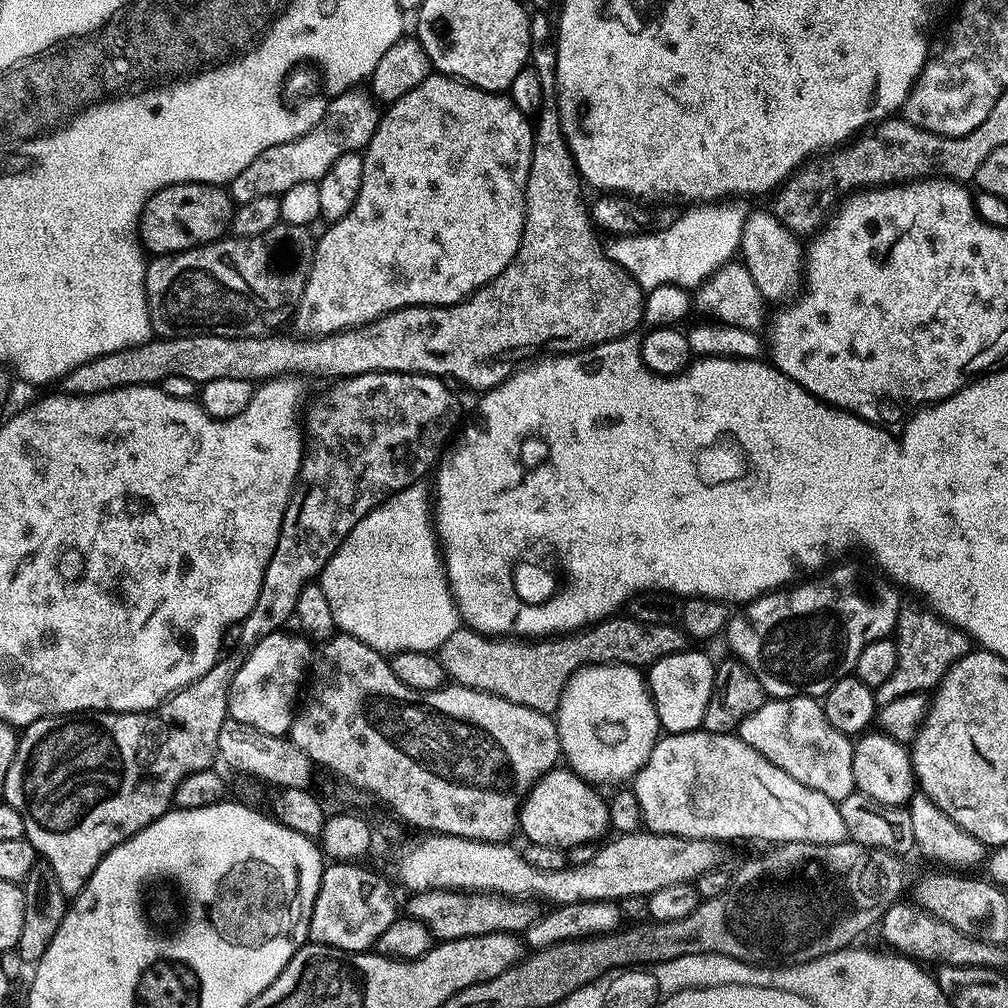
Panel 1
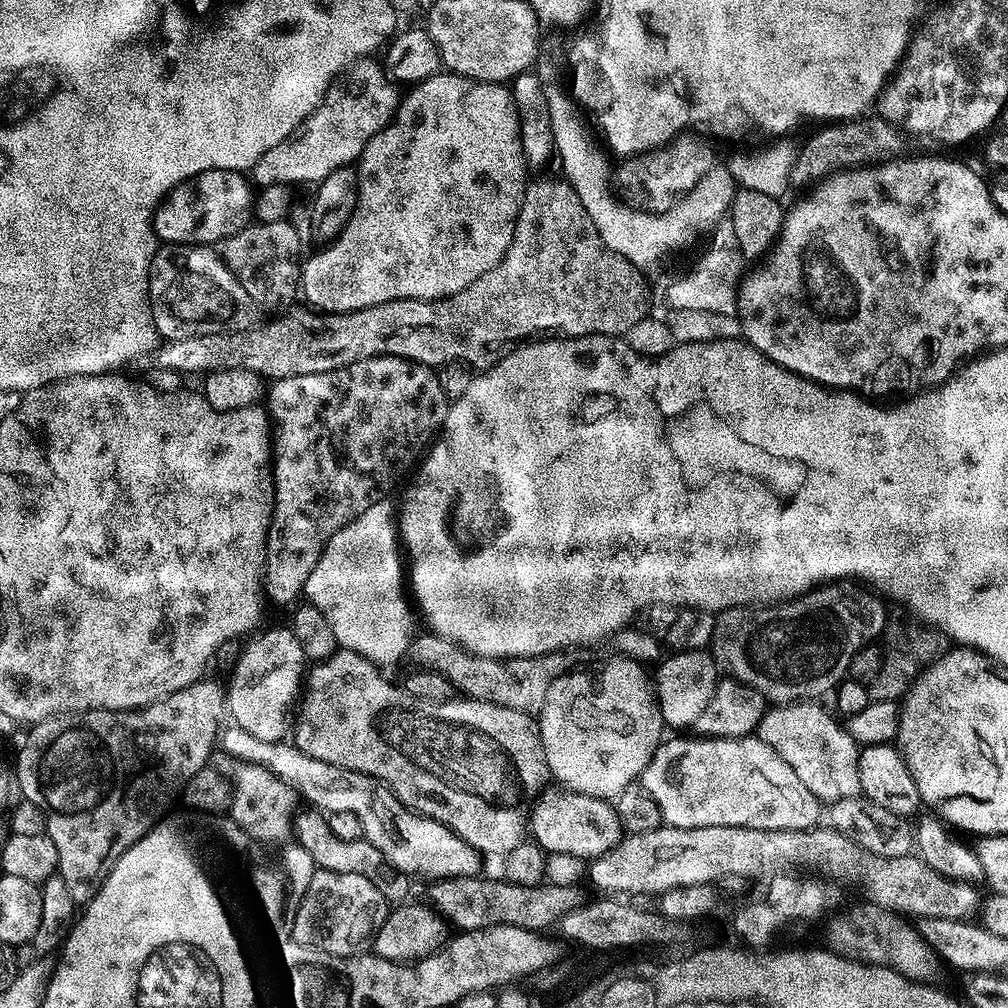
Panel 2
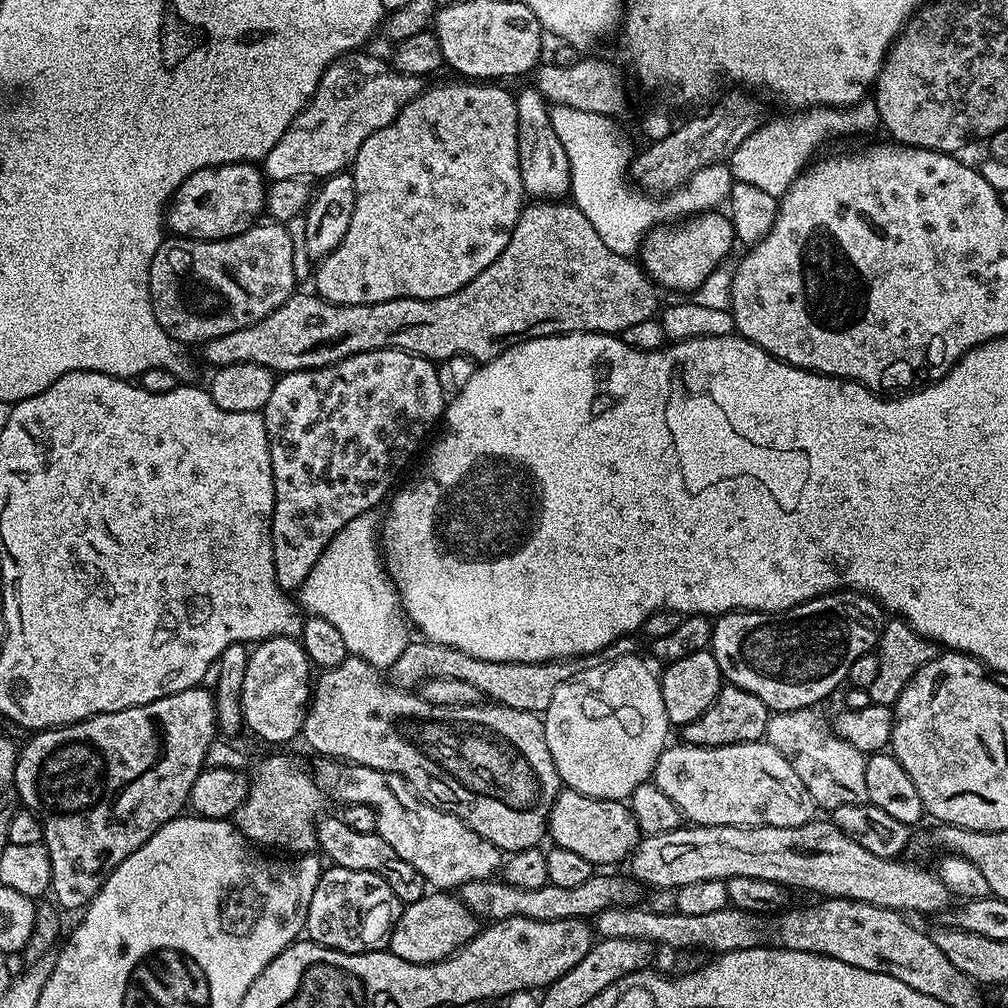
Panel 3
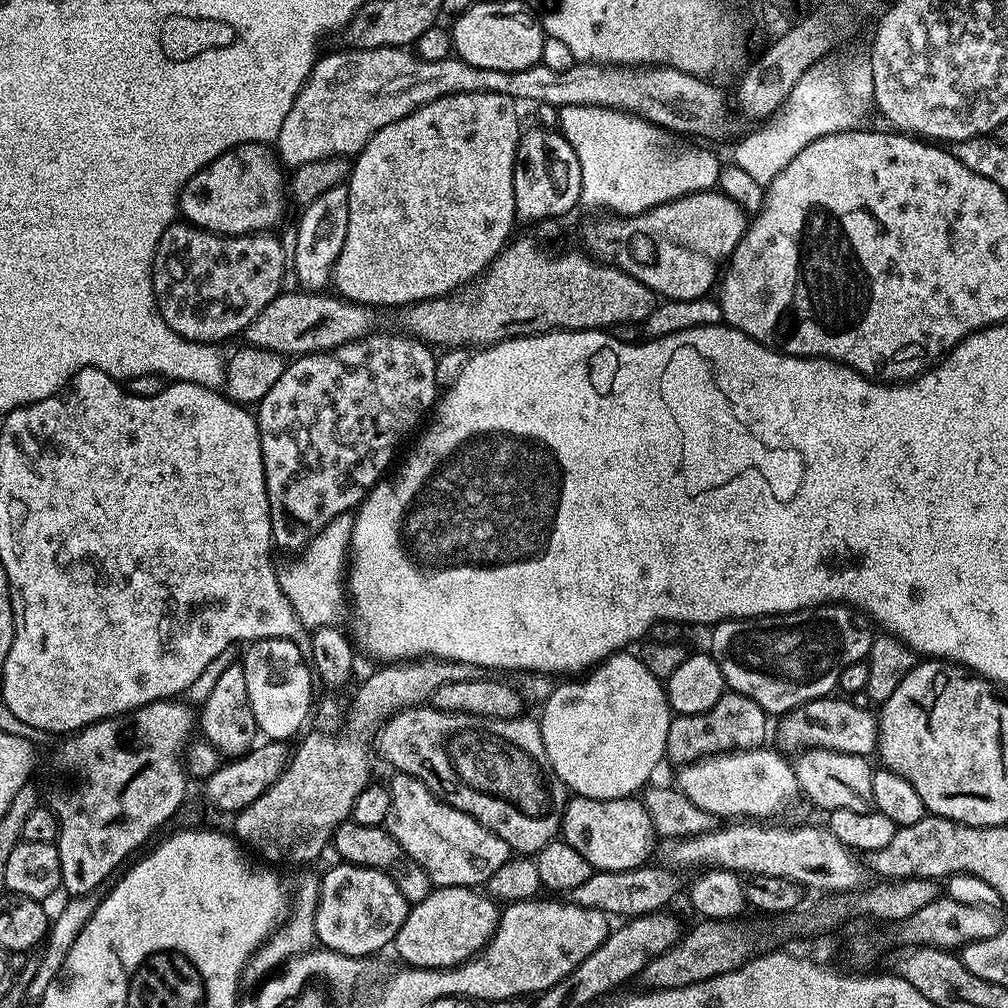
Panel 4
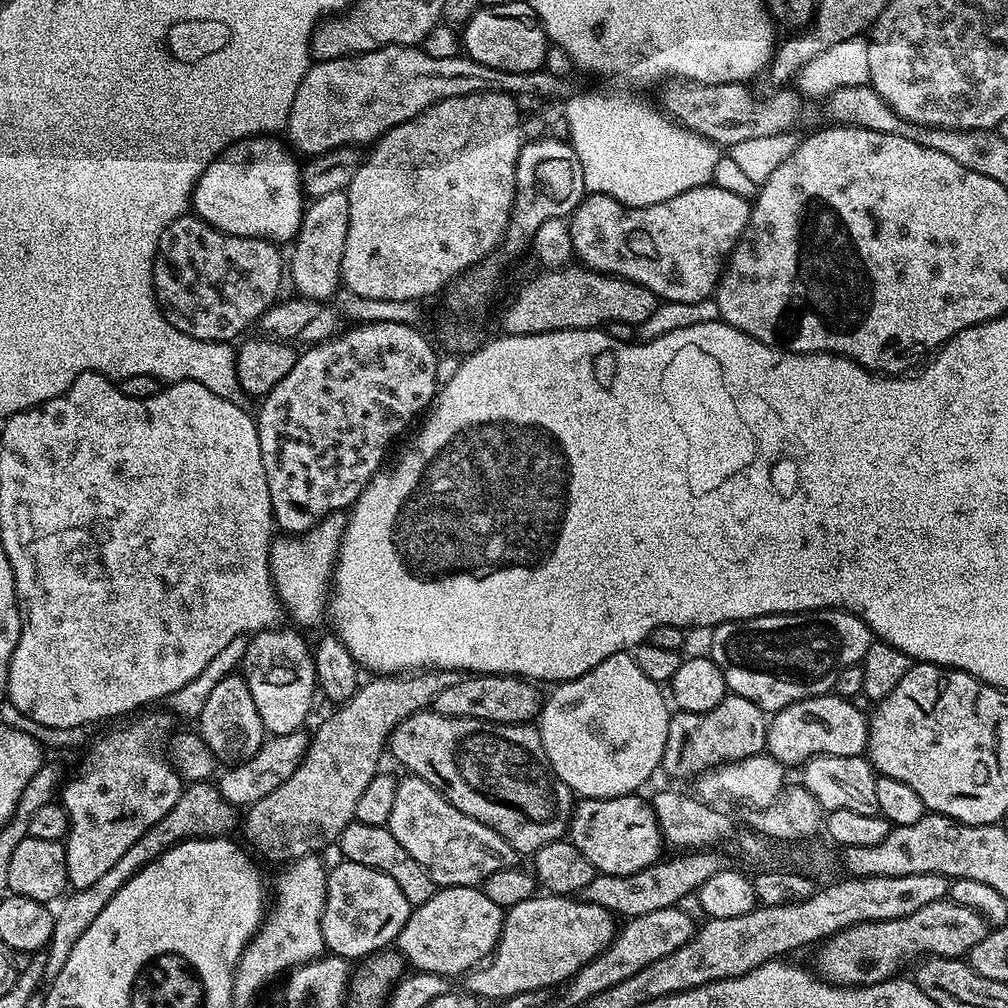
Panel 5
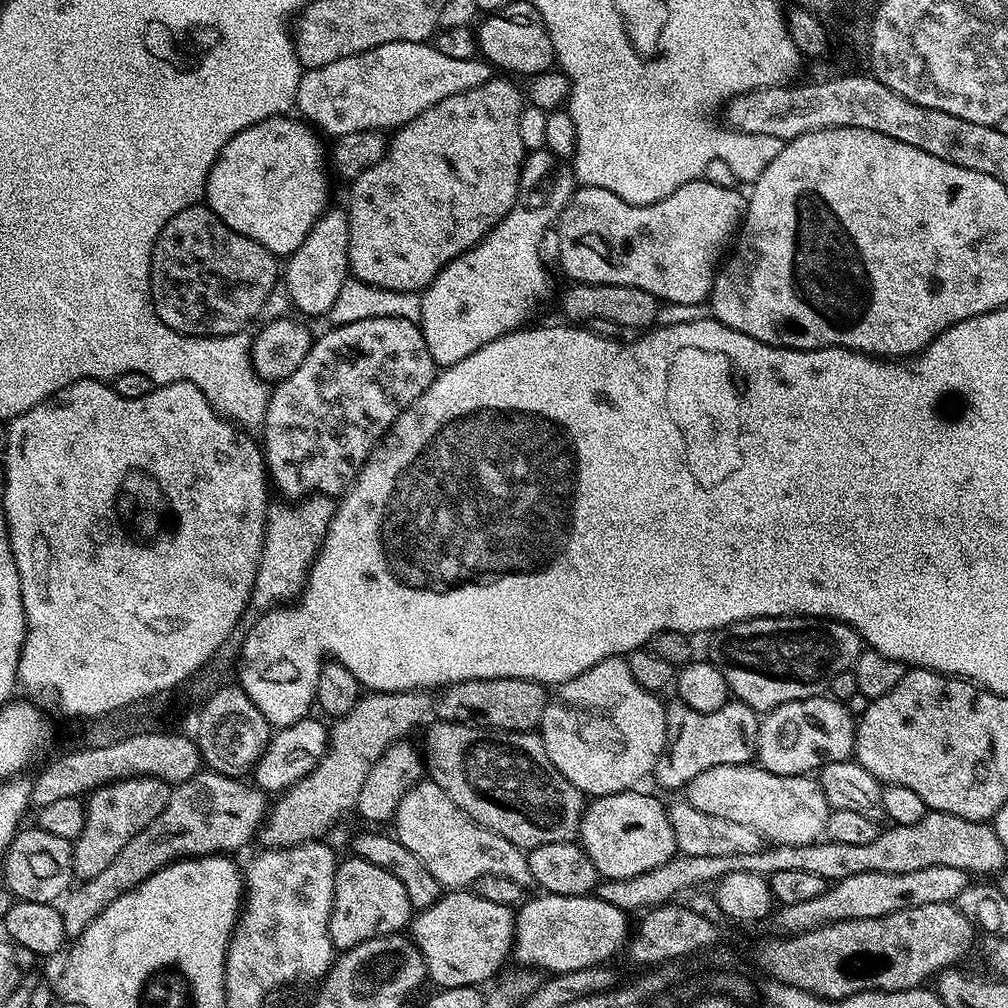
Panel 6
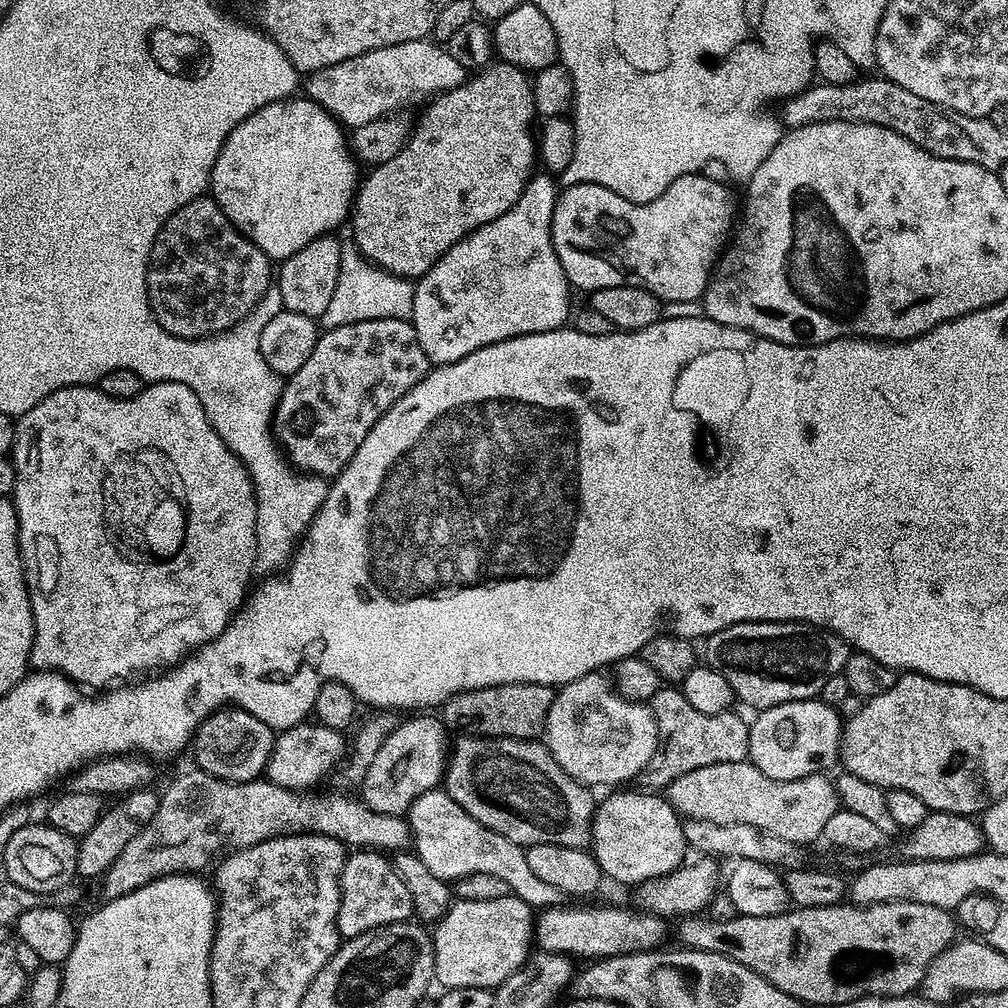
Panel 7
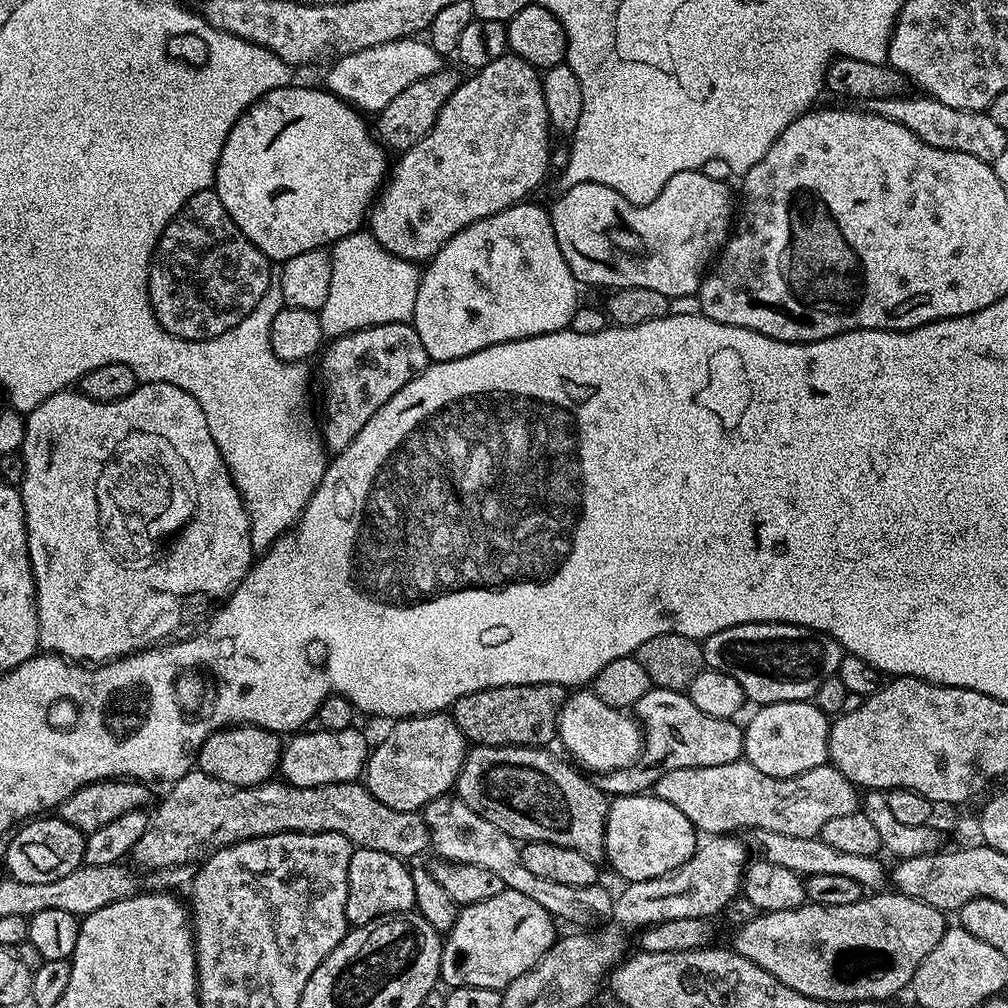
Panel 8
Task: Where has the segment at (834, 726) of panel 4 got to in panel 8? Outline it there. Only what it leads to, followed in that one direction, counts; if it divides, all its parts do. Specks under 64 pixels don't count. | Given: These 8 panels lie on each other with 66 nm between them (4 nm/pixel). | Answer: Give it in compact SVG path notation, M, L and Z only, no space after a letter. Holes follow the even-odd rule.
M807 700L778 702L757 707L755 711L748 724L743 725L743 759L758 766L762 774L770 774L774 778L790 778L829 763L830 716L816 703Z

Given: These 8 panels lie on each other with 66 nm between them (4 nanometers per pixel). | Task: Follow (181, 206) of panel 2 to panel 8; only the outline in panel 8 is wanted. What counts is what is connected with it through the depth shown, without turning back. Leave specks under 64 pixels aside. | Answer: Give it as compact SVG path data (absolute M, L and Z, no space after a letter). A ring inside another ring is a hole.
M320 86L276 88L240 115L216 163L214 190L238 230L269 260L283 262L306 250L324 250L361 231L390 171L389 153L363 119L352 105Z

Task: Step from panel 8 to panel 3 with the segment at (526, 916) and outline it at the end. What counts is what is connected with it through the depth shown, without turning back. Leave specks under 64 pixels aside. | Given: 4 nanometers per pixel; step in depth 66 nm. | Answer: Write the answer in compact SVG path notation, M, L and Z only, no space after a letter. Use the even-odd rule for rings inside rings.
M436 890L426 894L418 902L403 905L396 925L389 933L386 948L398 958L415 964L432 964L456 952L467 940L474 938L478 921L453 895ZM452 896L452 897L450 897Z

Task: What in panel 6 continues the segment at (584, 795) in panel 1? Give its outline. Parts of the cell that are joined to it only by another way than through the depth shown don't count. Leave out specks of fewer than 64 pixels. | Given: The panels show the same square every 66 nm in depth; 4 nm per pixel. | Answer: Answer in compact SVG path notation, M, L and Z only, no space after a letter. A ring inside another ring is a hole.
M641 790L615 792L609 796L598 796L587 801L584 817L580 823L578 843L586 850L590 862L594 862L597 873L609 880L618 878L634 878L634 874L646 874L646 870L654 870L654 866L662 866L662 862L677 855L674 842L674 830L670 827L670 818L665 801L651 796Z

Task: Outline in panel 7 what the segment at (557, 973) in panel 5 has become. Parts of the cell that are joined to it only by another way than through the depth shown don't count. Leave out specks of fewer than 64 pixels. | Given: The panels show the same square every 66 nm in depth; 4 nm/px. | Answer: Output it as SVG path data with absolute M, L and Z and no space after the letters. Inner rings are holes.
M600 904L597 908L545 908L535 917L534 940L543 951L561 952L564 956L579 958L584 962L601 960L607 956L621 956L631 952L650 952L670 936L670 926L665 917L655 912L632 908L607 908Z

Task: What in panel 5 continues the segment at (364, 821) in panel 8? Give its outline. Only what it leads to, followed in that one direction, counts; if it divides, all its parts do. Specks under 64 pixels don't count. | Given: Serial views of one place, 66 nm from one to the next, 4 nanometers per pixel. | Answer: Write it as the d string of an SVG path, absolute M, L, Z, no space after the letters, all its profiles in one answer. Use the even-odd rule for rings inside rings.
M215 783L188 784L181 792L178 802L174 802L174 810L170 810L170 814L166 814L162 822L150 826L150 830L146 830L146 834L142 834L142 838L138 838L138 842L134 842L134 846L130 846L130 850L126 850L126 854L122 854L122 858L118 858L118 862L114 862L114 866L110 866L110 870L102 874L102 878L98 878L91 886L69 891L63 897L64 905L61 906L60 912L58 908L55 913L54 934L46 949L48 957L45 977L51 978L60 973L62 966L66 966L66 958L70 958L70 950L74 950L74 942L78 942L78 938L82 938L82 934L90 930L90 922L94 922L94 918L102 914L106 902L110 902L110 898L114 898L114 894L118 894L118 890L126 886L130 878L138 875L147 864L154 862L165 850L174 847L175 844L181 844L183 840L198 840L210 836L227 837L231 833L228 831L235 824L237 827L236 812L234 805L222 798Z

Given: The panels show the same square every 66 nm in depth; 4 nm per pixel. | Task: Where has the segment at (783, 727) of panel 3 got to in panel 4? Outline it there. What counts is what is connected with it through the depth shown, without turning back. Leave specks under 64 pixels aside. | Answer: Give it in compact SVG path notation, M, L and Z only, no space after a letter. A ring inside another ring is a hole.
M805 747L804 752L797 760L794 760L796 777L800 783L801 793L809 796L818 807L824 808L825 813L834 810L858 810L859 812L871 812L874 805L874 790L870 787L870 778L872 777L873 765L868 765L869 761L863 756L854 754L842 754L841 752L832 752L829 748Z

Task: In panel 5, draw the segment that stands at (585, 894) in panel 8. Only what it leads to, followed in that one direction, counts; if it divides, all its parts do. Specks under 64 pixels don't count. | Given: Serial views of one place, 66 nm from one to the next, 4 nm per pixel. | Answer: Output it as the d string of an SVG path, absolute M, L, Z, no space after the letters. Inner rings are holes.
M411 774L401 775L396 782L394 806L386 825L390 834L410 853L410 858L422 862L437 886L483 885L490 874L513 867L518 854L490 826L482 826L474 818L462 814L430 782Z

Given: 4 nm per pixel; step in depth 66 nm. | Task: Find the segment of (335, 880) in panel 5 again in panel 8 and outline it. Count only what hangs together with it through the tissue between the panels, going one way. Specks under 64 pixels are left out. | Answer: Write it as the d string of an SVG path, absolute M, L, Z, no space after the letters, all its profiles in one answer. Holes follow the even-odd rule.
M356 848L350 858L348 893L346 894L346 918L349 925L370 924L395 912L410 912L416 907L412 868L394 854L382 854L382 850Z

